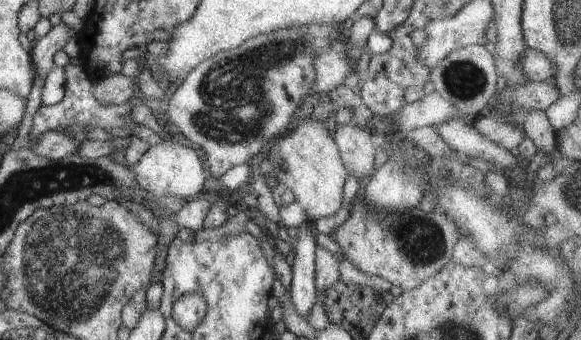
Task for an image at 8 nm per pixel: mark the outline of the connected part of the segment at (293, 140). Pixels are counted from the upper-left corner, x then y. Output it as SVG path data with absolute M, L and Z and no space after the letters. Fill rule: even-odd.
M305 117L291 133L283 139L270 143L268 160L273 165L273 173L280 184L289 187L295 200L307 212L308 219L330 217L341 208L345 180L348 173L341 163L339 149L326 127L326 122L313 117Z

